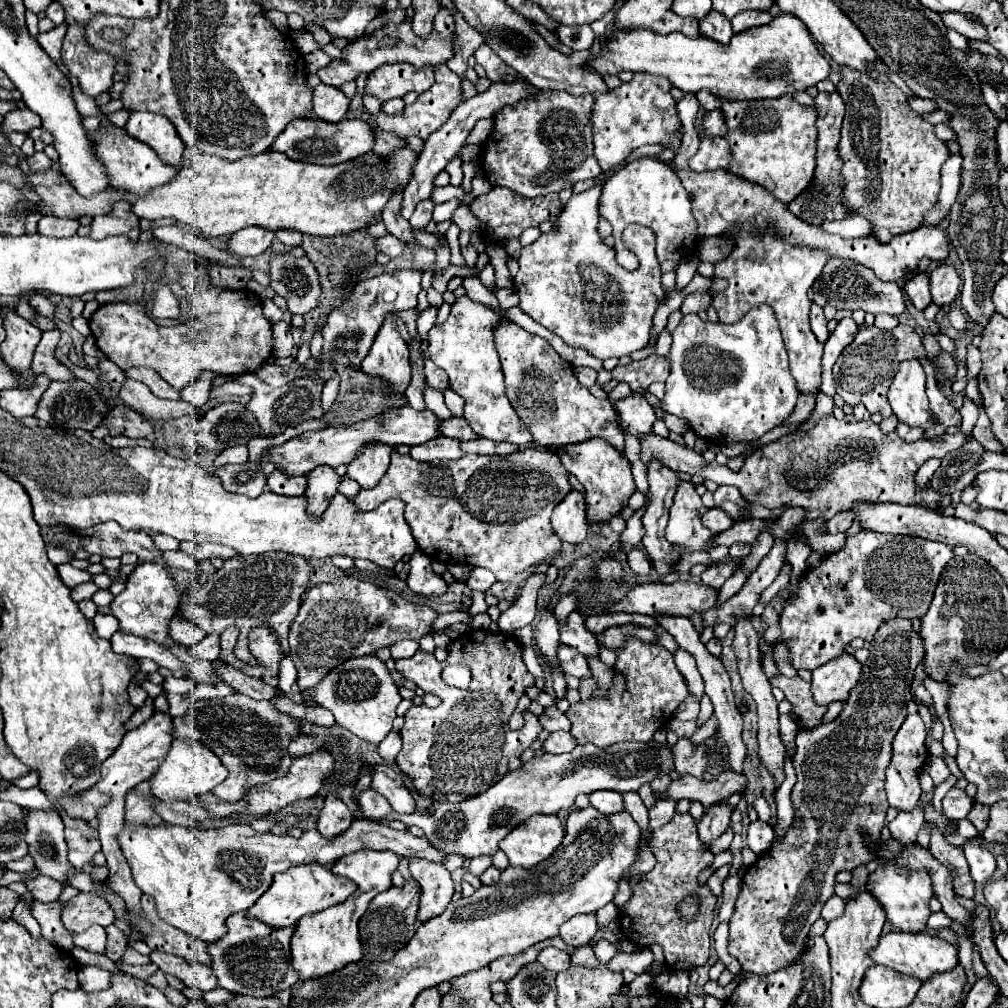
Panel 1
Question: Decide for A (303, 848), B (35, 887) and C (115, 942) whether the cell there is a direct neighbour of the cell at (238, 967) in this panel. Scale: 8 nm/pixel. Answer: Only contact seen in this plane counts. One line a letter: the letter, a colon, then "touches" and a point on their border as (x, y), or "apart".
A: touches (225, 927)
B: apart
C: apart

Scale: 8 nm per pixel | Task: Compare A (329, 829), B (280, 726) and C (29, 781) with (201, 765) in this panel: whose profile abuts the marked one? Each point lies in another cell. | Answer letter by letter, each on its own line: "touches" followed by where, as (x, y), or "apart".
A: apart
B: touches (213, 753)
C: apart

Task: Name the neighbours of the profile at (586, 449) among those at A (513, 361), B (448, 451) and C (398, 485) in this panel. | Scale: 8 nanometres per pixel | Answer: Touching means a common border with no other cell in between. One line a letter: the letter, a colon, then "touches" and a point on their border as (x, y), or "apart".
A: touches (593, 438)
B: apart
C: touches (561, 462)

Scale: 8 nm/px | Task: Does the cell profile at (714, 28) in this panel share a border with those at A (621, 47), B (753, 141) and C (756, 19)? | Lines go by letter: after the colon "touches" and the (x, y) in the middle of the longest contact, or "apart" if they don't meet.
A: touches (717, 40)
B: apart
C: touches (731, 26)

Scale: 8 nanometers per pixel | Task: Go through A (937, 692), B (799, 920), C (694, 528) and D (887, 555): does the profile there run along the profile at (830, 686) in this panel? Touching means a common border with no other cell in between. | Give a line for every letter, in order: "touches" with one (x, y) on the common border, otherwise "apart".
A: apart
B: touches (854, 685)
C: apart
D: touches (827, 662)

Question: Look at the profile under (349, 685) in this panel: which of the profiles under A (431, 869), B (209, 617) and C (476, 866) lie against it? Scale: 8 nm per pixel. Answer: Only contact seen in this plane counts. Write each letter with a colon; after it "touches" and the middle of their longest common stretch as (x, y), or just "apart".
A: apart
B: apart
C: apart

